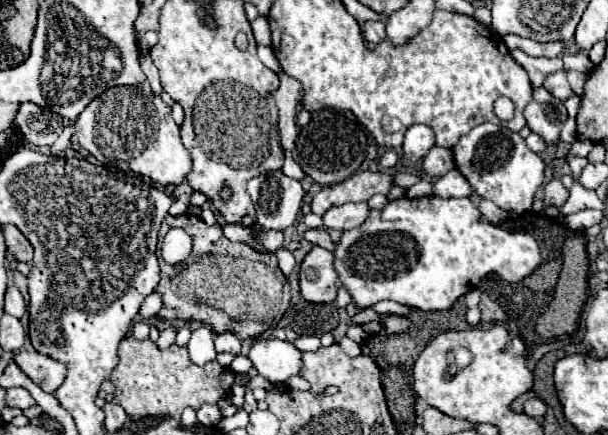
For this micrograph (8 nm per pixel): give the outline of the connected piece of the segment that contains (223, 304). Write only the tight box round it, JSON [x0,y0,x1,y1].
[156,214,290,338]

